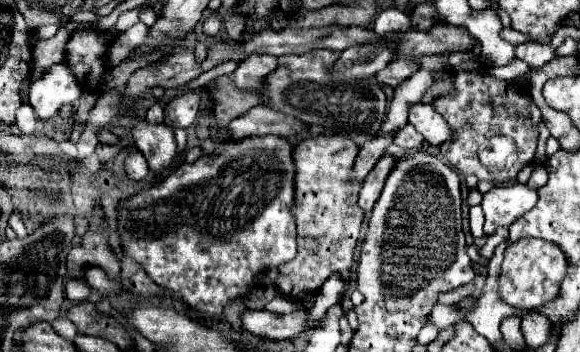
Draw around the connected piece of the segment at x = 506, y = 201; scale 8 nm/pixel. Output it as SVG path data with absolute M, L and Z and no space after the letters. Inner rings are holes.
M516 184L514 188L492 188L482 198L482 210L486 216L484 234L492 234L500 226L510 226L518 216L526 214L538 200L536 190Z

